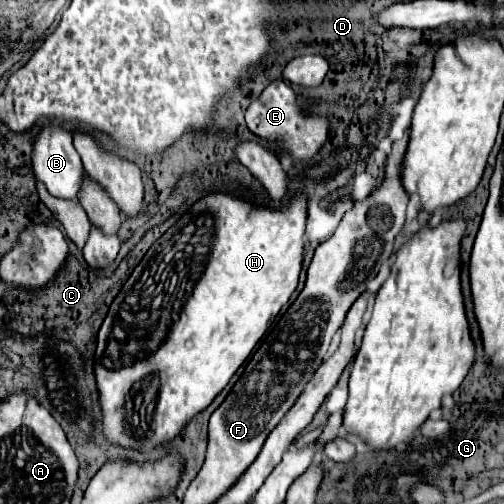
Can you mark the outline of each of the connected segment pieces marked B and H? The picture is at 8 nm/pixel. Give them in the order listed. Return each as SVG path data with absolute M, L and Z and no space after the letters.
M45 126L33 140L33 152L31 152L31 162L33 162L33 172L37 180L41 180L49 194L57 198L69 198L77 200L77 192L81 188L83 180L83 164L79 154L75 152L71 132L61 128L61 126Z
M209 192L209 194L205 194L201 200L197 200L149 250L147 250L147 254L143 256L143 260L137 264L137 270L133 270L131 272L131 276L129 276L129 280L123 284L123 288L121 288L121 292L117 294L117 298L113 300L113 304L111 304L111 308L109 308L109 314L107 314L107 318L105 318L105 322L103 322L103 326L101 326L101 330L99 330L99 336L97 336L97 350L95 350L95 376L97 376L97 388L99 388L99 398L101 398L101 408L103 408L103 426L105 426L105 436L107 436L107 440L109 442L115 442L115 428L123 428L123 400L125 400L125 396L127 396L127 392L131 392L131 384L137 384L139 380L143 380L143 376L159 376L159 396L157 396L157 400L155 400L155 420L151 420L151 436L147 436L147 448L155 448L159 442L165 442L165 440L173 440L177 434L179 434L179 430L189 422L189 418L193 418L195 414L199 414L201 410L205 410L211 402L213 402L213 398L227 386L227 382L231 380L231 376L237 372L237 368L247 360L247 356L251 354L251 350L255 348L255 344L261 340L261 336L267 332L267 328L269 328L269 322L279 314L279 310L285 306L285 302L289 302L289 298L291 298L291 294L295 292L295 288L297 288L297 280L299 280L299 272L301 272L301 264L303 264L303 252L305 252L305 226L307 226L307 196L305 194L297 194L297 196L293 196L285 206L281 206L281 208L267 208L267 206L259 206L259 204L251 204L251 202L245 202L243 198L239 198L239 196L233 196L233 194L227 194L227 192Z

